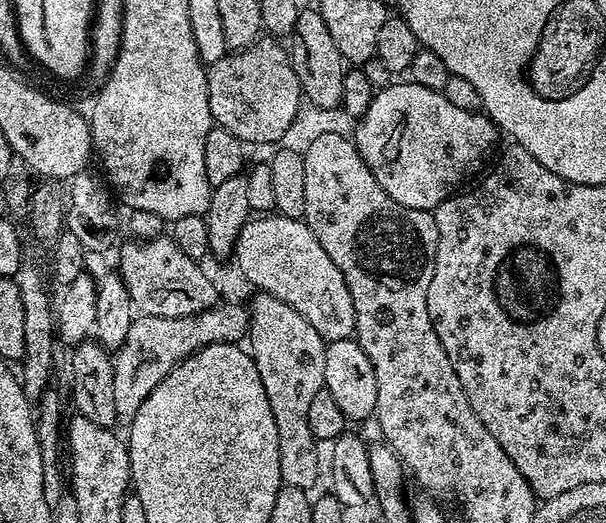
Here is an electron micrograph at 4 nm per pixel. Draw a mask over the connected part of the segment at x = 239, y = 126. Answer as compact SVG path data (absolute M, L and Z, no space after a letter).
M262 37L246 49L235 50L210 65L207 95L213 122L245 144L283 140L302 104L300 80L288 51L272 37Z

